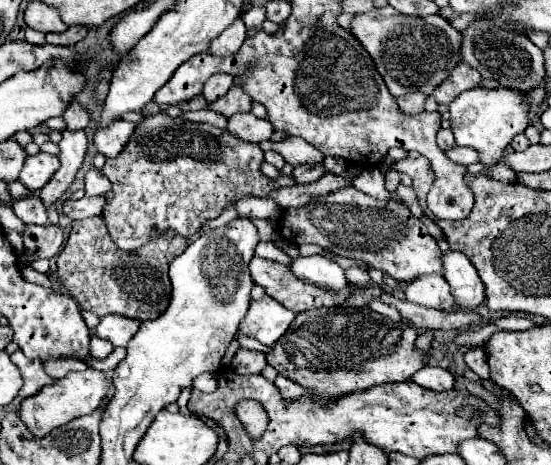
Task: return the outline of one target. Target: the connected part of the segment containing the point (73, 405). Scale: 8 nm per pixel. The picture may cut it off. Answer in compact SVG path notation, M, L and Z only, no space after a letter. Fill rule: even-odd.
M88 368L84 372L70 372L66 378L56 380L54 384L42 388L38 394L22 400L20 408L18 408L18 416L24 420L26 428L34 436L42 438L42 436L48 436L54 428L58 428L74 418L86 416L88 412L94 412L98 406L102 406L106 394L108 394L108 384L100 370Z

